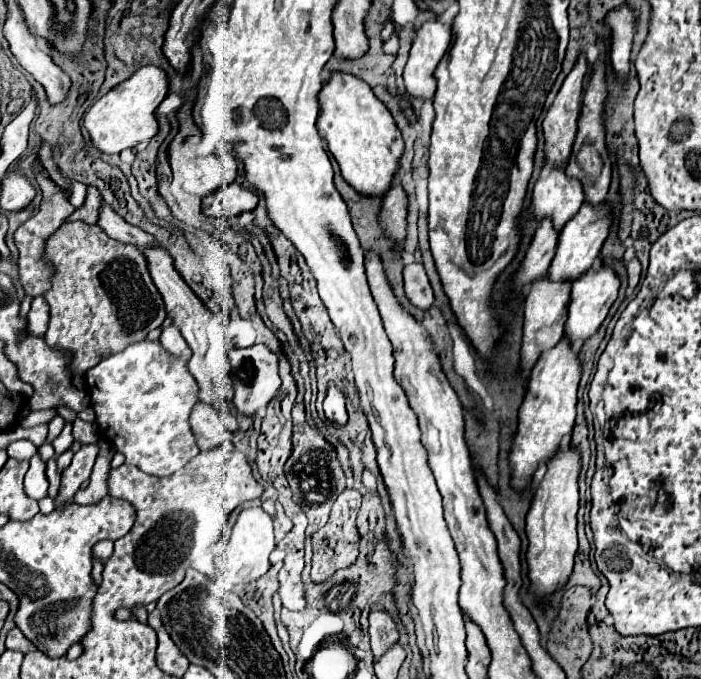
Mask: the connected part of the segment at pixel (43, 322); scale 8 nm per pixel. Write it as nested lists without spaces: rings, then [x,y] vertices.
[[[35,297],[31,301],[31,311],[27,315],[27,331],[29,335],[45,335],[47,331],[47,323],[49,323],[49,307],[45,303],[45,299]]]

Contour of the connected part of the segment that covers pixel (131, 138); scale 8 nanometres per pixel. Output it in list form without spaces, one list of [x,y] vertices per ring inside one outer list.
[[[155,65],[139,67],[129,79],[115,85],[101,99],[97,99],[83,115],[83,129],[89,133],[93,147],[101,153],[119,153],[135,147],[139,141],[149,141],[157,133],[155,107],[167,95],[167,75]]]

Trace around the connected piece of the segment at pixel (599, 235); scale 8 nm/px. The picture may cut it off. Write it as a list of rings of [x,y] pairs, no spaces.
[[[601,205],[601,211],[593,211],[593,207],[581,207],[581,211],[573,217],[573,221],[569,221],[559,233],[559,243],[555,249],[555,257],[549,265],[547,279],[549,281],[575,281],[583,273],[587,273],[601,251],[601,245],[609,231],[609,223],[611,223],[611,215],[605,205]]]

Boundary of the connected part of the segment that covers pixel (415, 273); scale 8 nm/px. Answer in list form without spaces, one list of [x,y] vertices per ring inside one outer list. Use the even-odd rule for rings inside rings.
[[[411,263],[411,265],[405,265],[403,269],[403,277],[405,277],[405,295],[407,299],[411,301],[411,305],[419,307],[419,309],[431,309],[433,301],[435,301],[435,295],[433,295],[433,289],[431,289],[431,283],[425,275],[425,269],[421,263]]]

